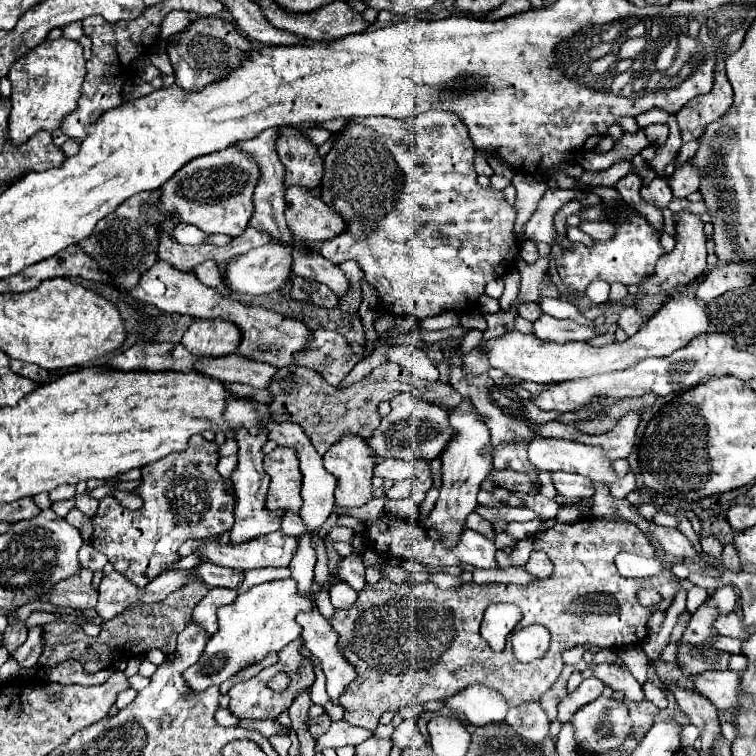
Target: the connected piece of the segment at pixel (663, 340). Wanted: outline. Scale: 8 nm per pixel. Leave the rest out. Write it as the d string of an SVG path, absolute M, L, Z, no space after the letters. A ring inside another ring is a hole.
M673 296L669 302L663 304L663 308L649 318L639 332L633 338L627 338L623 344L609 344L601 348L593 348L587 342L567 342L567 344L555 344L555 342L541 342L533 334L521 334L521 332L507 332L497 338L489 338L479 344L479 348L485 352L489 366L503 370L507 376L515 376L529 382L565 382L565 380L577 380L587 378L593 374L605 374L621 368L633 366L637 360L647 356L667 356L679 348L685 348L689 340L705 334L709 330L709 316L707 306L699 304L693 296Z

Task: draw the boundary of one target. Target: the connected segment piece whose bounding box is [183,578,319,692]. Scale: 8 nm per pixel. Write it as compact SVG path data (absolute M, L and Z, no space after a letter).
M293 578L287 580L273 580L265 584L257 584L245 594L239 594L233 604L221 606L217 610L217 624L219 630L209 636L203 656L199 656L197 664L183 672L187 686L193 692L203 692L209 686L219 686L221 682L229 680L239 670L255 664L257 660L265 658L267 652L279 652L283 646L293 642L301 636L301 628L295 620L297 612L307 612L313 608L315 594L319 586L315 584L311 590L311 598L301 598L297 594L297 584Z

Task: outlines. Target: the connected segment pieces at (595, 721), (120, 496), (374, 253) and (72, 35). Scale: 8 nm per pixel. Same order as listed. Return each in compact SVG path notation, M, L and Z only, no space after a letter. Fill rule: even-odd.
M601 696L573 714L573 728L575 740L583 752L599 754L617 750L631 730L627 704Z
M115 492L115 498L129 510L135 510L135 508L141 508L141 498L131 494L131 492Z
M441 110L423 112L415 118L407 118L407 122L395 120L395 118L383 118L383 116L367 116L367 118L359 118L359 120L347 120L345 128L335 132L331 136L331 140L333 140L333 148L329 150L327 156L323 156L321 200L327 206L335 208L335 212L339 212L343 216L347 228L345 228L343 234L339 234L331 240L325 240L317 248L333 264L341 264L345 260L359 262L359 266L365 272L365 280L377 292L377 300L387 312L391 312L395 316L409 316L411 314L419 320L423 320L427 316L435 316L443 310L463 312L463 310L477 304L477 300L481 298L487 282L505 276L513 268L515 258L519 254L519 246L517 246L515 234L513 234L513 222L515 222L517 210L507 202L505 192L501 192L493 186L481 186L477 182L477 172L473 168L475 146L471 144L471 138L467 136L467 126L463 124L463 120L459 120L459 116L455 116L451 112L441 112Z
M81 21L73 22L63 28L63 37L78 40L83 36L83 26Z

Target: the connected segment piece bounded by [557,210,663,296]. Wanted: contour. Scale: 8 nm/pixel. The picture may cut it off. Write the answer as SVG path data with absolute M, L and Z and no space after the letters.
M611 210L609 216L611 216L611 224L615 226L615 236L609 242L595 242L589 248L583 244L571 244L565 238L557 236L557 240L563 240L563 248L565 248L563 258L557 260L557 272L563 284L581 296L585 294L585 288L593 280L604 280L609 284L618 282L625 286L639 286L649 274L653 274L655 264L663 254L657 228L651 226L643 214Z

